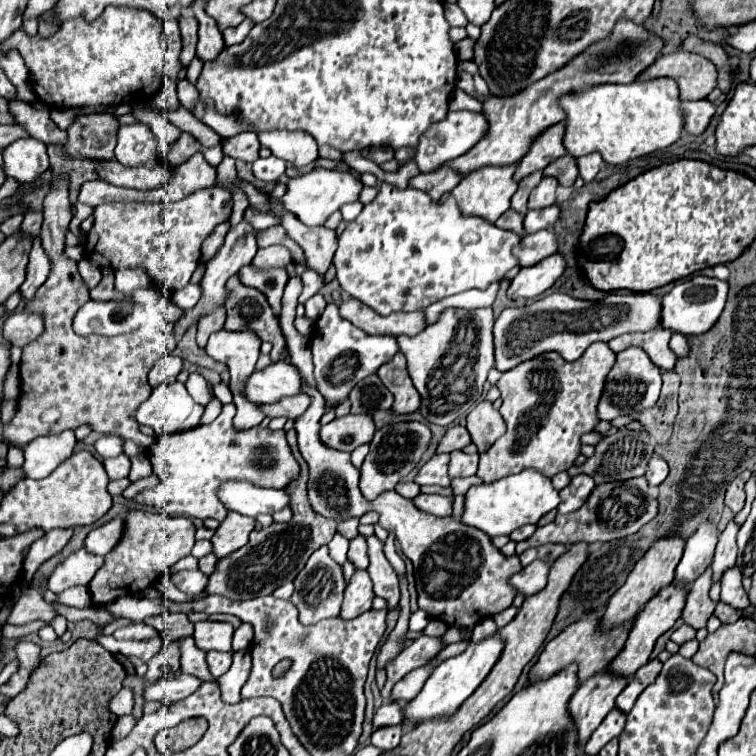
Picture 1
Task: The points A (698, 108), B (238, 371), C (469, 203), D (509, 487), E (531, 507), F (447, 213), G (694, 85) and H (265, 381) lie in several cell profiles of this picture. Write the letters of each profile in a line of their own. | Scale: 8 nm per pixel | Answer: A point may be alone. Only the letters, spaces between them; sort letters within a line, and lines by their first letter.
A
B
C
D E
F
G
H

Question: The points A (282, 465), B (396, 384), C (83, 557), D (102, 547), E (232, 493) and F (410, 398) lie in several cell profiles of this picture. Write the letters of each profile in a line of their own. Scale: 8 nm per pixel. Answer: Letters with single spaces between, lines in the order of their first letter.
A
B F
C
D
E

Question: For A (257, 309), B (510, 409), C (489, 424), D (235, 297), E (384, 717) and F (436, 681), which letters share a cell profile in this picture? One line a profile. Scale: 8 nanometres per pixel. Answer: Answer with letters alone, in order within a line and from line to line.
A D
B
C
E
F

